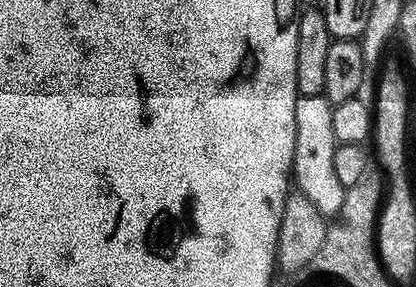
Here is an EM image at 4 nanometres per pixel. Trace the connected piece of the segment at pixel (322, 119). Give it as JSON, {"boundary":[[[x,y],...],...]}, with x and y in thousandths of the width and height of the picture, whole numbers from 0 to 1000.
{"boundary":[[[714,331],[707,425],[712,429],[712,491],[707,495],[707,564],[702,613],[709,652],[755,704],[781,760],[805,756],[822,718],[832,659],[813,634],[813,603],[803,592],[803,439],[796,436],[800,362],[781,334]]]}

